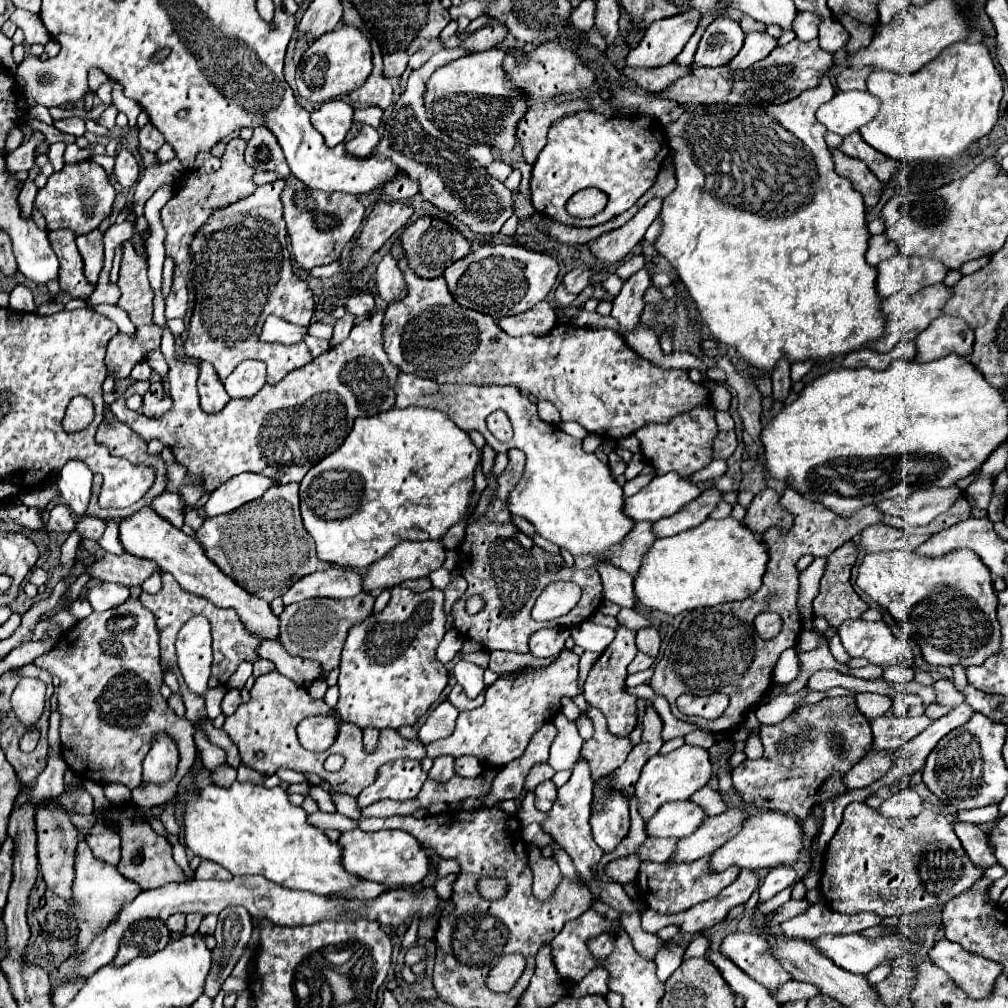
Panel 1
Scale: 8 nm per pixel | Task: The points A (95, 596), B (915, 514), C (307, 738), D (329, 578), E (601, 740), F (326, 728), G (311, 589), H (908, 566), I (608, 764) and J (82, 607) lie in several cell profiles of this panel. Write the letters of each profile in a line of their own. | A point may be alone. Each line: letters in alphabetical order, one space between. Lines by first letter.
A
B
C F
D G
E I
H
J

